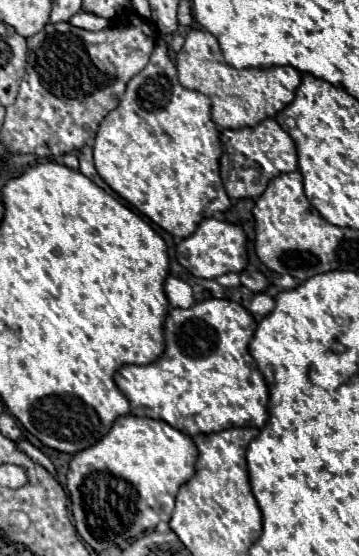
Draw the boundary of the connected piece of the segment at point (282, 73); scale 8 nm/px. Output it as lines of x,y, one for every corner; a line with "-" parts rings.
190,30
188,32
182,50
176,54
176,68
178,68
178,80
184,88
198,90
212,100
212,120
216,122
218,128
244,128
244,126
260,124
266,118
274,118
282,108
286,108
286,104
290,104
294,100
294,92
302,80
302,74
292,66
242,68
242,70
228,66
222,58
218,40
206,30

